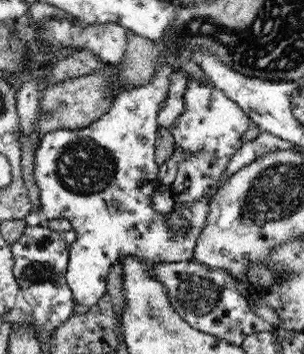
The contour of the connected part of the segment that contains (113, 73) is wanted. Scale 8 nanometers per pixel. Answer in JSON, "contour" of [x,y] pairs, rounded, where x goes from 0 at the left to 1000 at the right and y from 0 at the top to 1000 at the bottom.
{"contour":[[[428,85],[418,88],[414,105],[421,107],[421,133],[408,161],[401,161],[388,181],[362,181],[316,209],[237,220],[207,232],[188,229],[184,237],[164,234],[138,263],[115,373],[92,379],[89,393],[86,379],[63,387],[69,415],[76,418],[79,458],[79,466],[72,466],[72,506],[86,517],[92,554],[105,565],[109,593],[122,593],[132,585],[128,534],[109,514],[105,500],[115,463],[112,404],[128,398],[151,376],[178,376],[201,362],[289,359],[289,353],[309,347],[332,325],[342,325],[365,308],[368,280],[395,257],[428,257],[441,246],[474,246],[480,234],[493,234],[497,223],[510,218],[510,201],[526,186],[553,184],[536,172],[526,153],[599,155],[599,147],[563,144],[549,133],[549,121],[536,121],[536,113],[500,113],[480,102],[454,102]]]}

